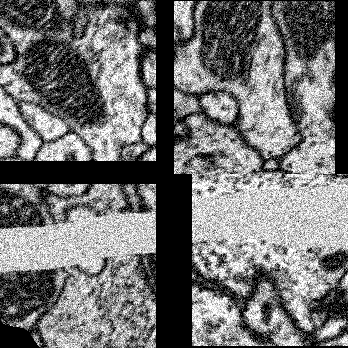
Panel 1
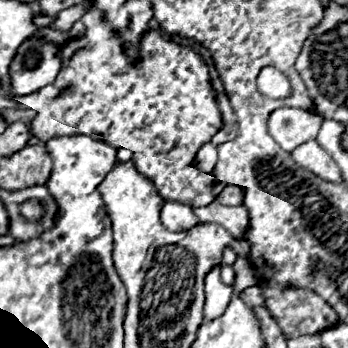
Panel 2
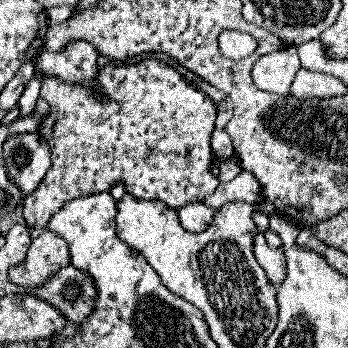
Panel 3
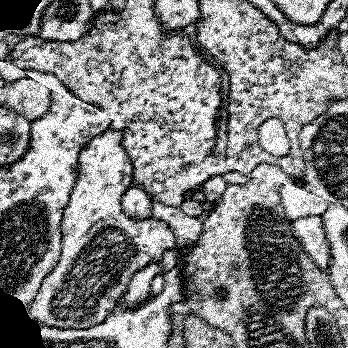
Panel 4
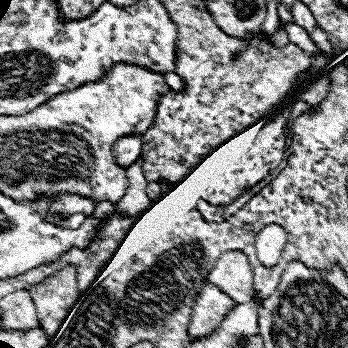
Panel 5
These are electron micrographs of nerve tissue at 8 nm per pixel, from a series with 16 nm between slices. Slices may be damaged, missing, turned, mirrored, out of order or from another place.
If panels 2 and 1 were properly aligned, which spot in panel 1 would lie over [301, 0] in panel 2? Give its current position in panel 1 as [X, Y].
[58, 339]

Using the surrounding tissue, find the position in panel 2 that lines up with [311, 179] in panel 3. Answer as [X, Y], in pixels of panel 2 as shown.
[293, 248]

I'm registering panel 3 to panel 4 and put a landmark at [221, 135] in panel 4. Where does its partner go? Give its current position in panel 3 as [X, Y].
[207, 88]

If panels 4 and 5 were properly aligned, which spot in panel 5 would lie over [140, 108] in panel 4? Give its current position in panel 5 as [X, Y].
[206, 119]

